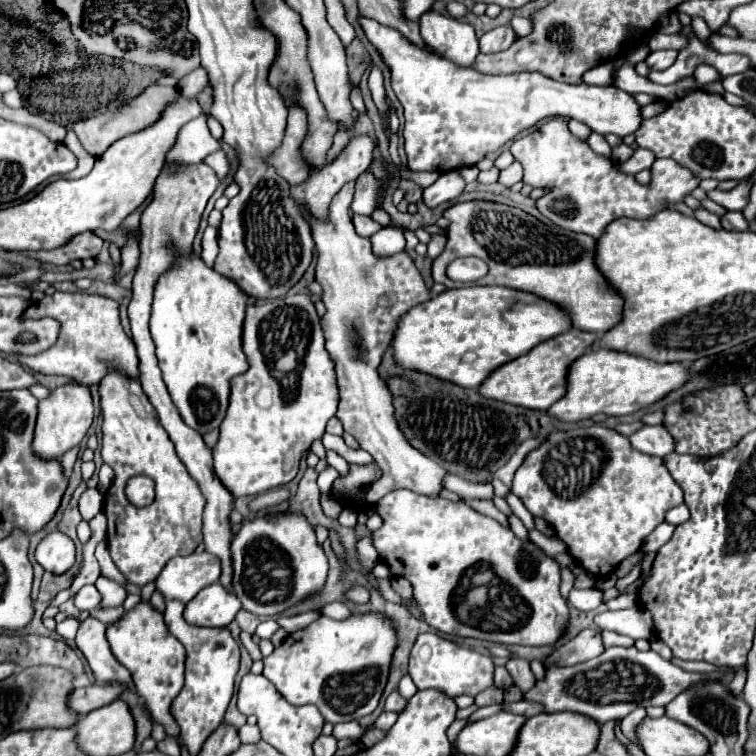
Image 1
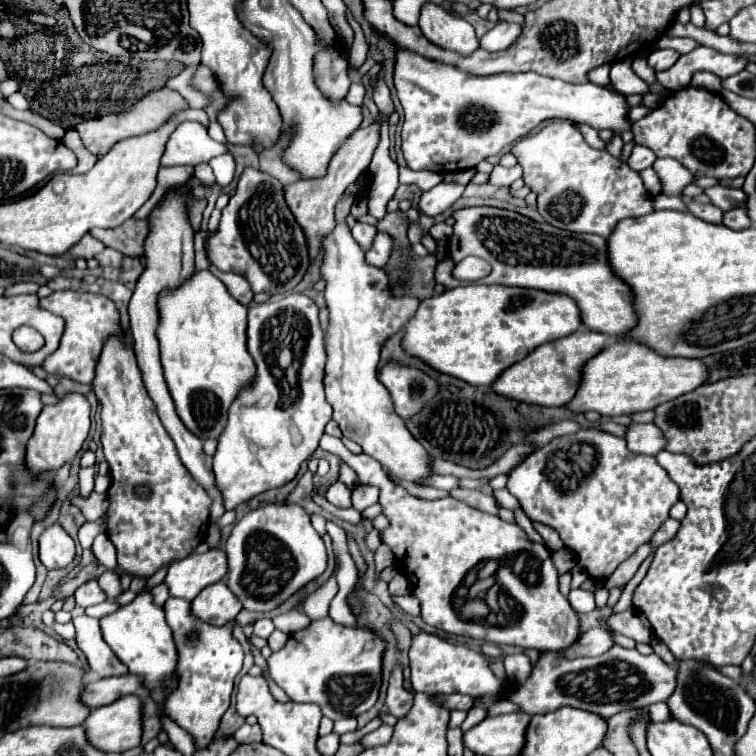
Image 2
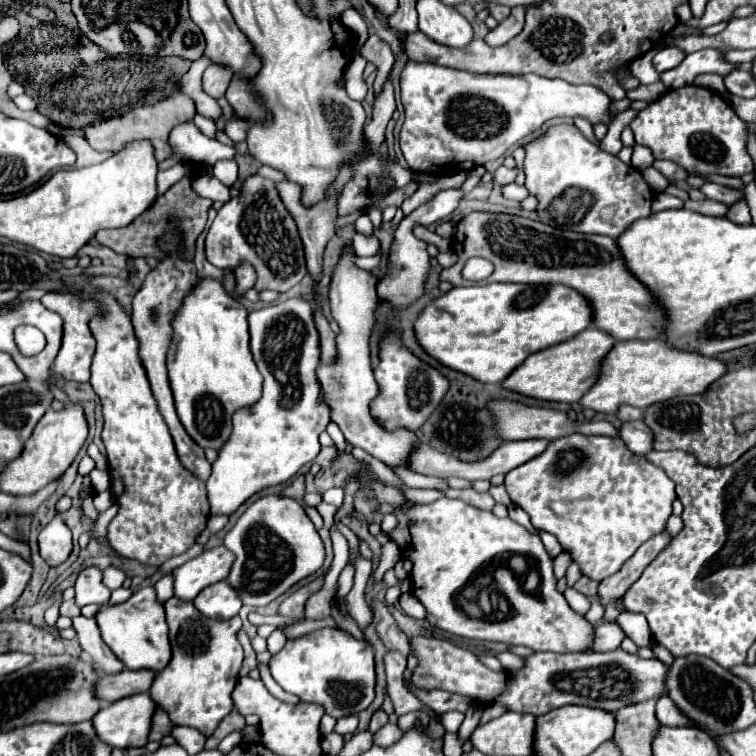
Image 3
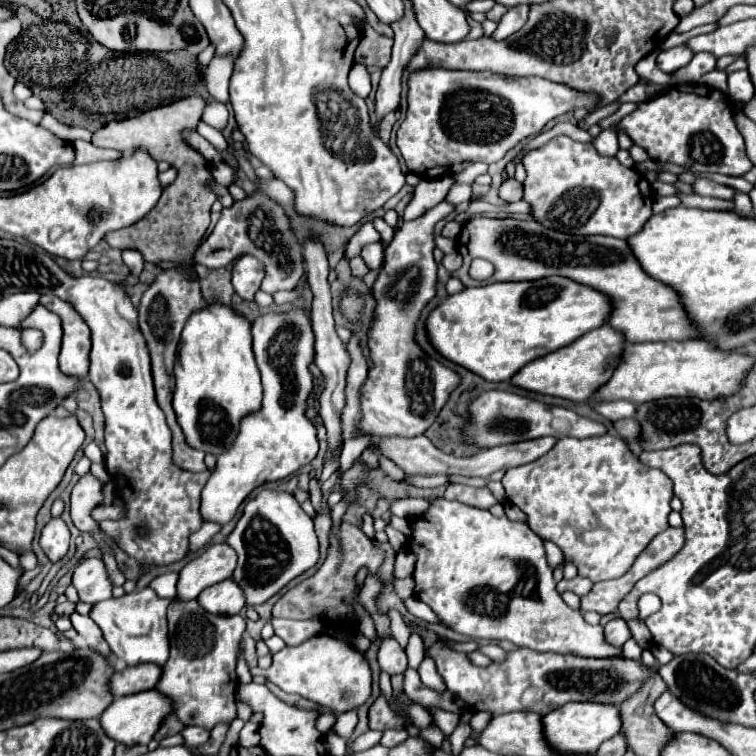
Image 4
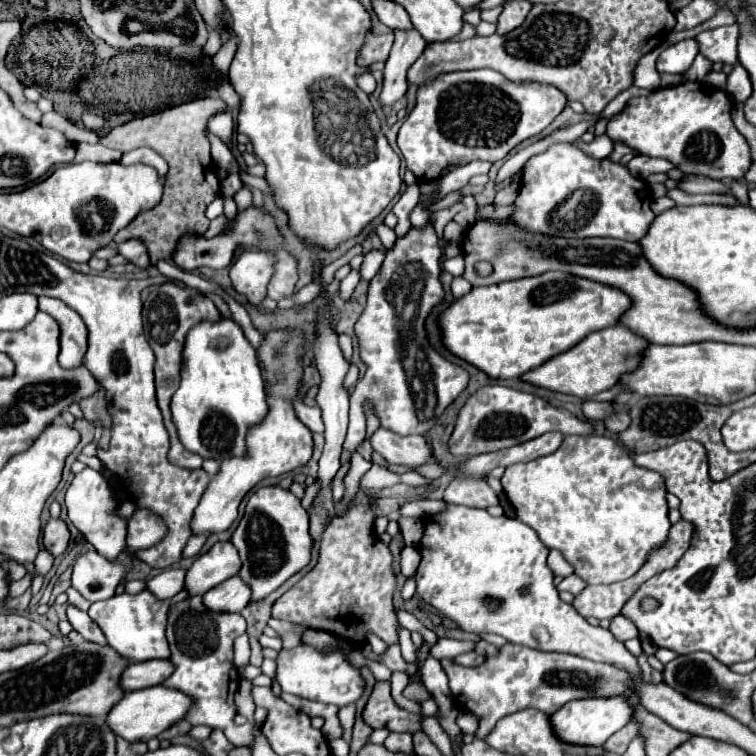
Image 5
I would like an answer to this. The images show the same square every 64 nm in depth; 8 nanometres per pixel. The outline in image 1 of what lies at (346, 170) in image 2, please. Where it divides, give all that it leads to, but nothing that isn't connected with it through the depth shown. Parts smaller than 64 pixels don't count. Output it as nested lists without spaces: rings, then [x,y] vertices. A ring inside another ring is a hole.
[[[352,136],[352,140],[350,140],[350,144],[346,146],[346,150],[344,150],[334,162],[330,162],[328,166],[324,166],[320,172],[312,174],[304,184],[292,186],[292,196],[296,198],[296,202],[300,204],[300,208],[302,208],[302,206],[308,206],[314,216],[324,218],[324,216],[328,214],[328,204],[330,204],[332,196],[344,186],[344,182],[356,180],[362,172],[368,170],[370,162],[372,162],[372,148],[374,148],[372,138],[368,138],[368,136],[358,136],[358,138],[354,138],[354,136]]]

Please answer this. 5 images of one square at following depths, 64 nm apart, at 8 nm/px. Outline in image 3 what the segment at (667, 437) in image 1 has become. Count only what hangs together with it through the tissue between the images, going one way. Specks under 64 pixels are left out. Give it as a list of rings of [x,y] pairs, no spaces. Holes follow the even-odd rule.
[[[624,422],[620,438],[634,454],[648,454],[652,450],[652,430],[648,430],[644,422]]]

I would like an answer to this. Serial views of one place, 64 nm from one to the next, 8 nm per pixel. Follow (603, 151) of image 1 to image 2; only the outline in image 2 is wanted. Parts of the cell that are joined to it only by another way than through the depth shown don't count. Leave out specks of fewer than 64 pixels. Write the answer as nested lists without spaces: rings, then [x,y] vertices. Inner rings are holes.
[[[578,124],[580,126],[580,132],[582,132],[582,136],[584,136],[584,140],[592,146],[592,148],[600,148],[600,150],[606,150],[606,142],[598,136],[598,132],[594,130],[594,128],[590,128],[590,126],[586,126],[586,124]]]

